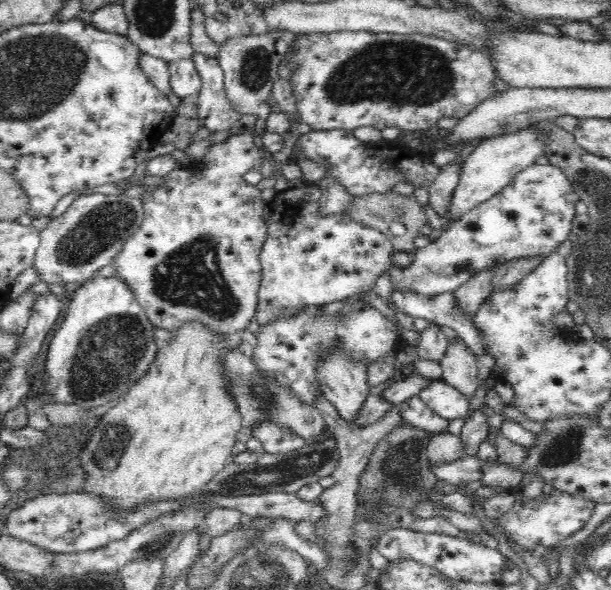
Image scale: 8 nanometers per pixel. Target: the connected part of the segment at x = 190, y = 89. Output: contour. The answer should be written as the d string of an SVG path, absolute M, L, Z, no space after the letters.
M177 59L168 62L172 92L178 97L197 97L201 88L201 77L193 59Z

